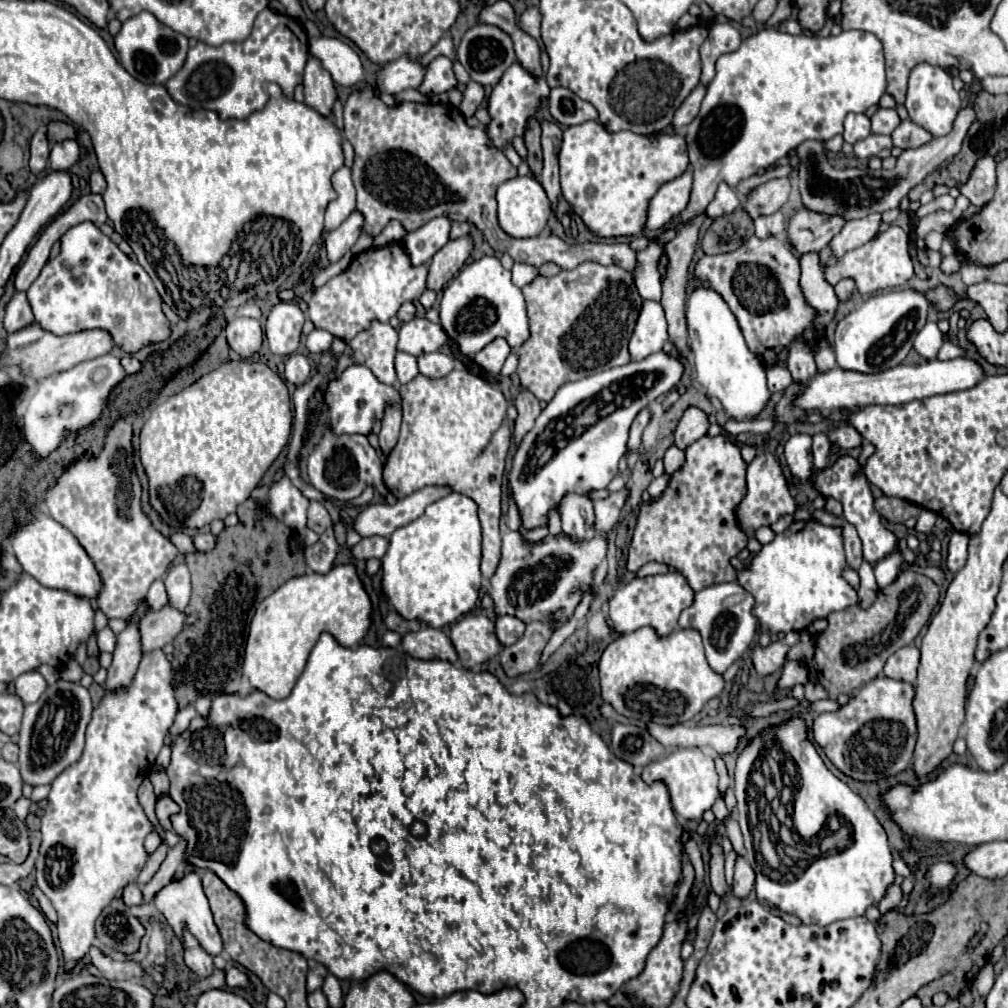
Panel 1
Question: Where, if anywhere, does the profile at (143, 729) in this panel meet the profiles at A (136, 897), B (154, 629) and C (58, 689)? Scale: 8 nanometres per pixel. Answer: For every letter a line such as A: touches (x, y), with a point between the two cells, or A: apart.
A: touches (127, 884)
B: touches (152, 651)
C: touches (83, 747)

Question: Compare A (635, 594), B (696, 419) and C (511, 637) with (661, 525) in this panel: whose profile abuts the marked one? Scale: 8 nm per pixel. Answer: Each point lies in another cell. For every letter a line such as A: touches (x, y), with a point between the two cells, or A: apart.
A: touches (684, 577)
B: touches (694, 442)
C: apart

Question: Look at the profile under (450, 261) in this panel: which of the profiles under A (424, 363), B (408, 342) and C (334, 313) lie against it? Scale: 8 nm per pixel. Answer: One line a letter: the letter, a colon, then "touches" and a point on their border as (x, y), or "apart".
A: apart
B: apart
C: touches (426, 275)

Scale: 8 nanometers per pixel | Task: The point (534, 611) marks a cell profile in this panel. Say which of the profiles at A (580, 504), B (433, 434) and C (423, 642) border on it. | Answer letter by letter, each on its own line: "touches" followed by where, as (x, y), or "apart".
A: touches (586, 540)
B: touches (500, 548)
C: apart

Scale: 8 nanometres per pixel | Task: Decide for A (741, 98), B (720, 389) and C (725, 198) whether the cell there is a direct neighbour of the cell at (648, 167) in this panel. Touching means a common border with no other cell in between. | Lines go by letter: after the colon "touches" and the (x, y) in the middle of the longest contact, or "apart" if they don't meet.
A: touches (686, 149)
B: apart
C: apart

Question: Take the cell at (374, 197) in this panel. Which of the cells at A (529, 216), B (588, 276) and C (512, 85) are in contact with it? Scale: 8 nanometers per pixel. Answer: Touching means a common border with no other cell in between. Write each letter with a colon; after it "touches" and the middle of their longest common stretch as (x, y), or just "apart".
A: touches (497, 217)
B: touches (599, 264)
C: touches (488, 141)

